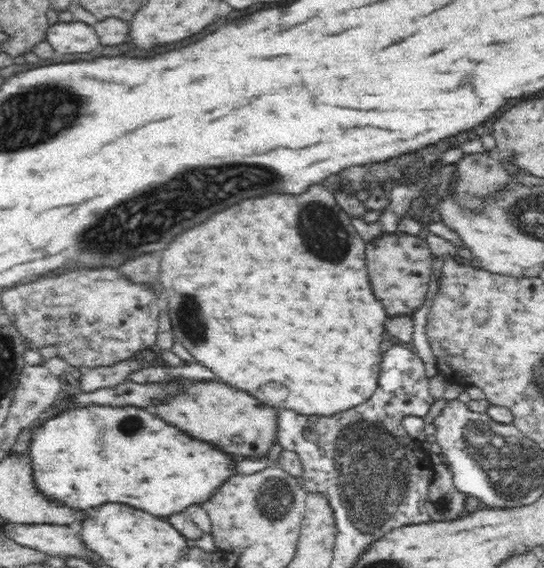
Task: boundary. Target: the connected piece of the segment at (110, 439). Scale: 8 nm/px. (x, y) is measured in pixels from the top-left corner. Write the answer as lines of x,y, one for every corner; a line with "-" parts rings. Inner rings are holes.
92,404
88,407
78,407
75,409
68,409
57,415
56,418
48,419
43,425
40,425
32,433
30,445
28,446
29,455
32,459
32,466
34,469
35,485
52,500
58,500
58,502
64,502
72,508
80,508
80,510
86,510
86,508
92,508
92,506
100,506
100,504
106,504
106,502
120,502
120,504
128,504
128,506
134,506
134,508
140,508
144,512
150,512
154,516
172,516
172,514
178,514
182,510
186,510
188,506
192,504
202,504
206,502
214,490
218,490
232,474
234,474
234,460
230,454
214,448
212,443
206,444
206,442
198,442
196,438
190,438
186,434
182,434
180,430
176,430
174,426
160,420
151,409
144,409
133,405
127,405
122,407
112,407
100,404

